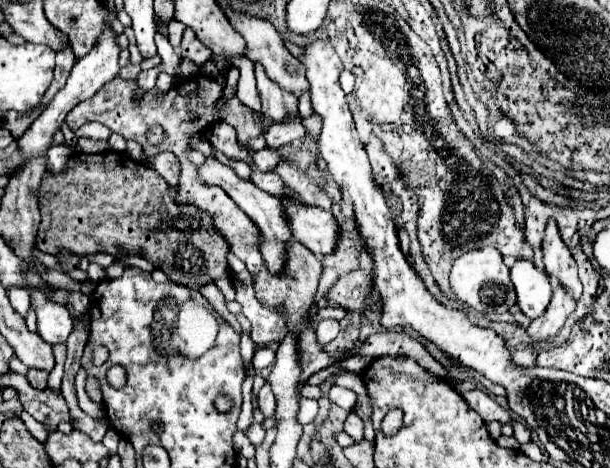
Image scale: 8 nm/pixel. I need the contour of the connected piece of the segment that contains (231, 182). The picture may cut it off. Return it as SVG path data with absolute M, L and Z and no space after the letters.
M207 158L207 162L199 168L199 176L207 184L213 184L213 186L219 184L233 198L233 202L255 222L255 226L259 230L259 250L261 250L261 256L263 256L269 272L283 274L285 264L287 264L286 244L292 240L292 234L289 220L287 220L287 212L285 212L281 200L271 194L265 194L251 180L241 180L229 166L217 162L215 158Z

